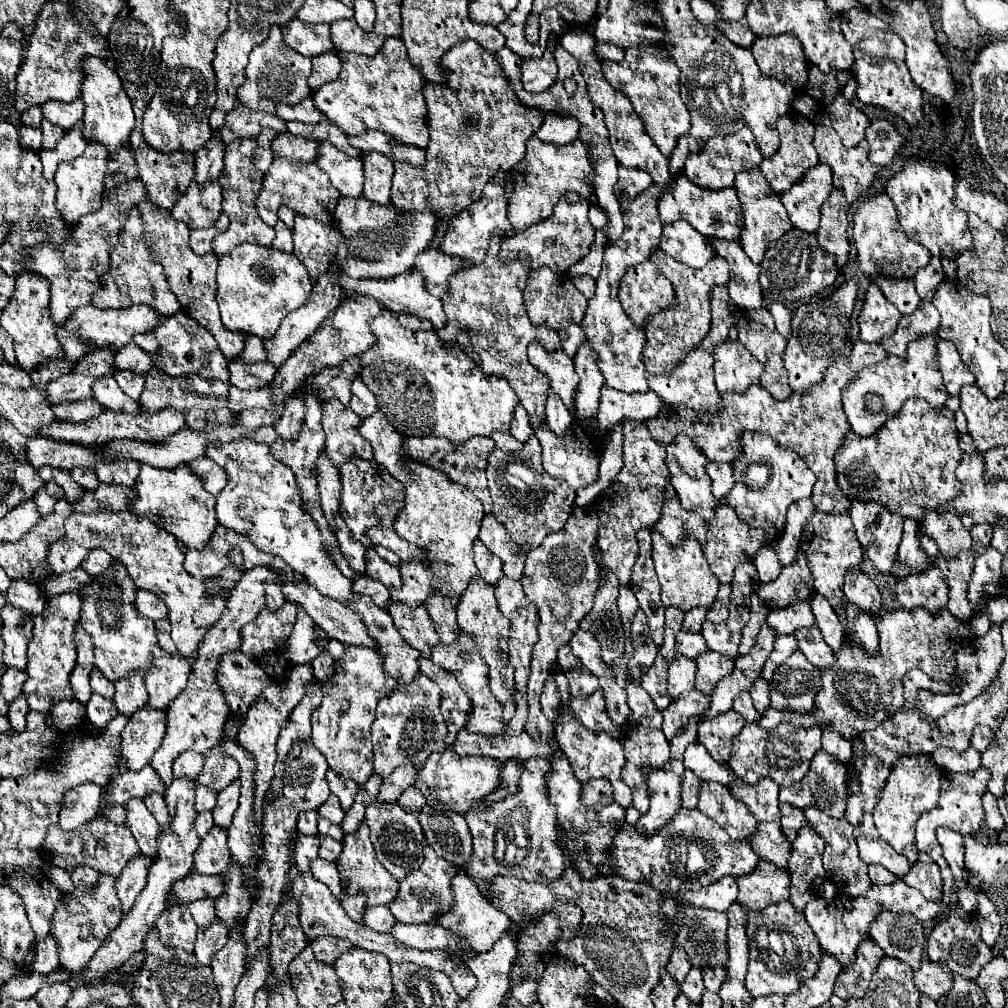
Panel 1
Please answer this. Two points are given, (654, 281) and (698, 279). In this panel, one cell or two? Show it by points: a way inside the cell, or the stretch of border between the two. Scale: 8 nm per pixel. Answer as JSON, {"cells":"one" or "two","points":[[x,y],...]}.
{"cells":"two","points":[[644,329],[646,320],[651,315],[666,311],[677,302],[674,287],[670,280],[656,268],[654,263],[649,261]]}

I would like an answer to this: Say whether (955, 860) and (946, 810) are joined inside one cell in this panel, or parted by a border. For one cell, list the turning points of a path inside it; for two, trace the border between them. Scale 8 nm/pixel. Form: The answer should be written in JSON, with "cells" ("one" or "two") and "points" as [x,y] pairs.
{"cells":"two","points":[[936,830],[936,828],[939,827],[951,828],[954,832],[961,834],[963,837]]}

